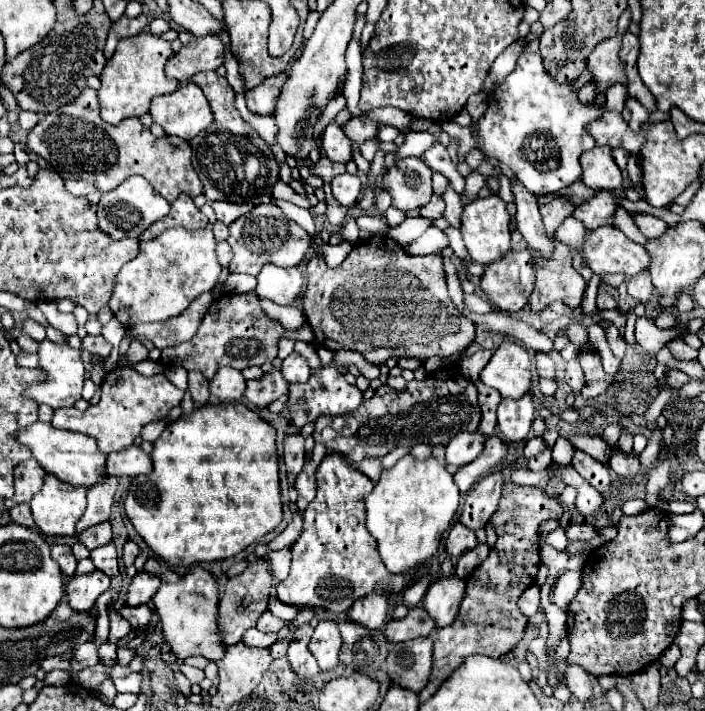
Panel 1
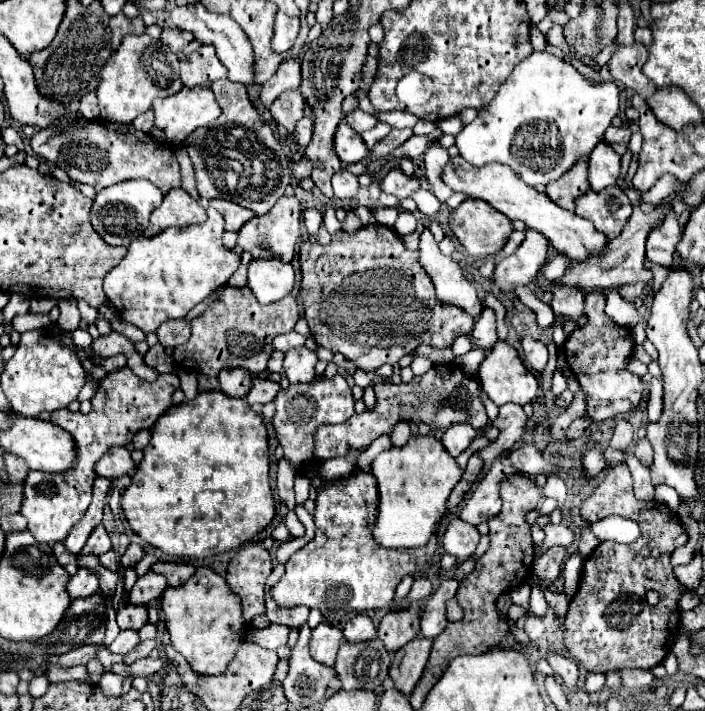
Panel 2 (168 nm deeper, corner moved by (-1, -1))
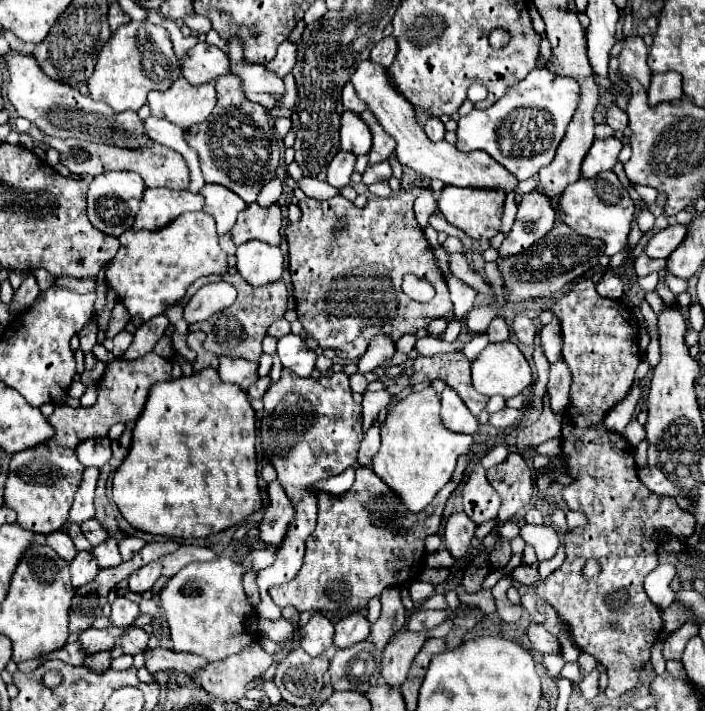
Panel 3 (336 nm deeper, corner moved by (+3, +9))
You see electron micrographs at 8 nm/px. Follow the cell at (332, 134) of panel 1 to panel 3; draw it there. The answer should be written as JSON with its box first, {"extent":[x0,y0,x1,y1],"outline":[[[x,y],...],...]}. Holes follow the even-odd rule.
{"extent":[340,110,372,154],"outline":[[[350,110],[342,114],[340,144],[342,150],[354,154],[368,154],[368,150],[372,148],[372,132],[368,130],[368,124],[358,114],[352,114]]]}

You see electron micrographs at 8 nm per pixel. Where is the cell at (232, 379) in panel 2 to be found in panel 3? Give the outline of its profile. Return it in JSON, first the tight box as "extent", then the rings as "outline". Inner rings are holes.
{"extent":[218,358,258,390],"outline":[[[220,358],[218,372],[222,382],[238,384],[242,390],[246,390],[258,378],[258,364],[244,358]]]}

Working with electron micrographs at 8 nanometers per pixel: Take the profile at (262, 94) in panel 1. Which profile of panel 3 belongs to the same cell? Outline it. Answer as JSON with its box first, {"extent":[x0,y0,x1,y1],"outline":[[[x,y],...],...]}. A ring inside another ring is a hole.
{"extent":[266,42,296,78],"outline":[[[282,42],[282,44],[278,46],[276,56],[266,64],[266,68],[272,70],[272,72],[276,72],[280,78],[284,78],[284,76],[292,70],[294,62],[296,62],[296,44],[292,44],[292,42]]]}

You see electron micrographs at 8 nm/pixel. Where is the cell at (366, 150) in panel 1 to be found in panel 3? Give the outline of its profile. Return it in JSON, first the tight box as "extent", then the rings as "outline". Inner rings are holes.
{"extent":[350,58,518,192],"outline":[[[370,58],[366,62],[360,62],[356,66],[352,80],[350,80],[358,92],[358,96],[366,102],[366,106],[374,112],[378,122],[388,130],[388,134],[396,140],[396,156],[400,164],[412,168],[418,176],[422,178],[438,178],[444,184],[452,186],[472,186],[472,188],[502,188],[506,192],[512,192],[518,184],[518,180],[504,170],[494,158],[488,158],[488,154],[474,150],[474,152],[460,152],[456,146],[448,144],[446,140],[442,142],[432,142],[424,134],[416,108],[392,86],[392,80],[388,78],[388,68],[372,62]]]}

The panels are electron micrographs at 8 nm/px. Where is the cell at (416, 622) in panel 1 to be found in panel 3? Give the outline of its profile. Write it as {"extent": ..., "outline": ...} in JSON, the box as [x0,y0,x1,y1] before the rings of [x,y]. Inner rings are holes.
{"extent":[370,588,406,650],"outline":[[[386,588],[380,596],[380,602],[382,612],[370,632],[370,640],[378,650],[382,650],[388,644],[388,640],[406,624],[406,608],[400,600],[398,588]]]}

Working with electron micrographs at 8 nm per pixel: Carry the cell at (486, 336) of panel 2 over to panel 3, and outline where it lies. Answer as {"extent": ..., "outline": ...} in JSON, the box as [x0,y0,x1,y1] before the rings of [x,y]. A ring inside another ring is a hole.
{"extent":[486,318,510,342],"outline":[[[494,318],[494,320],[490,322],[490,326],[488,326],[488,332],[486,332],[486,334],[488,334],[490,342],[506,342],[506,340],[508,340],[508,336],[510,336],[506,320],[504,320],[504,318]]]}

